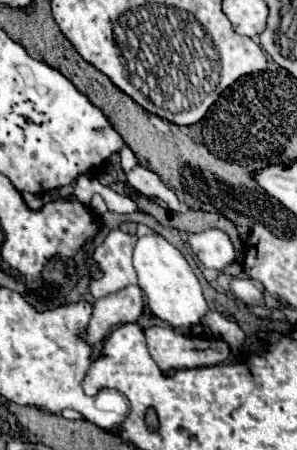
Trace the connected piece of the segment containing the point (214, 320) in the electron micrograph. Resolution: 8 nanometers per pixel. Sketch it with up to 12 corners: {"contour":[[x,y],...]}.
{"contour":[[159,234],[133,266],[151,312],[175,332],[205,324],[233,352],[243,330],[209,308],[189,262]]}

